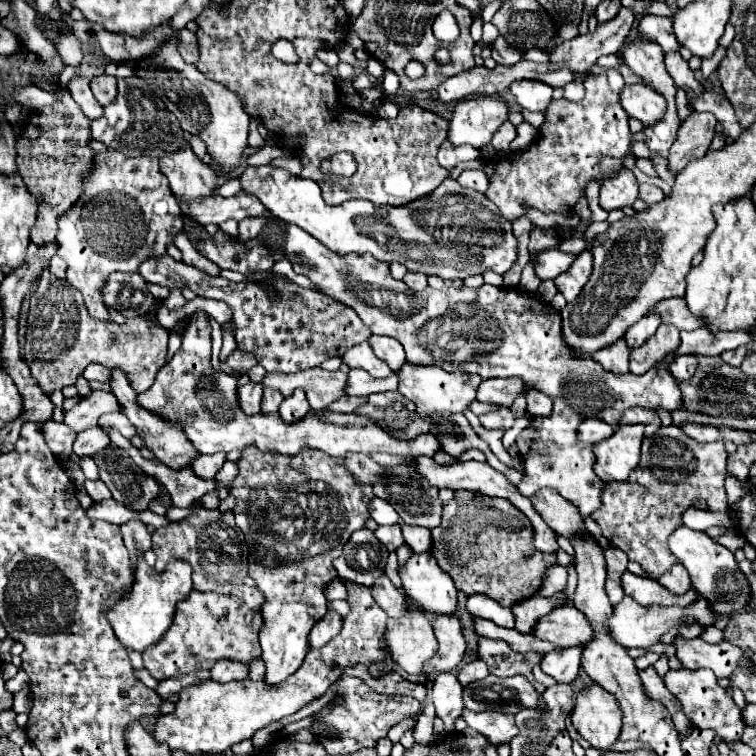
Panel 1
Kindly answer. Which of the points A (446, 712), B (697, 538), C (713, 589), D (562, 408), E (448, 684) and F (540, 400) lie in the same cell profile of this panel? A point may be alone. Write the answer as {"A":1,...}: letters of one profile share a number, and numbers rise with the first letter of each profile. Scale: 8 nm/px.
{"A":1,"B":2,"C":2,"D":3,"E":1,"F":4}

